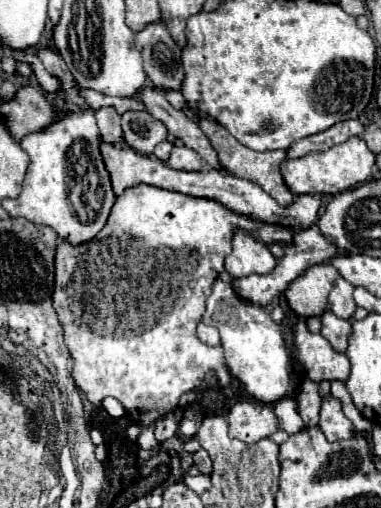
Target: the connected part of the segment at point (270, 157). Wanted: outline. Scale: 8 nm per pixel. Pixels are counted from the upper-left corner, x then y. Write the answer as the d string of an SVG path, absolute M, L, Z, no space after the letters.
M201 115L199 127L203 129L203 133L209 137L211 145L217 149L219 153L219 161L223 165L225 171L241 177L241 179L249 179L253 183L257 183L261 189L265 189L273 199L277 199L279 205L289 205L293 203L293 193L285 187L285 181L281 179L281 171L279 165L285 161L285 151L253 151L245 145L241 145L223 125L219 125L215 119L209 119L205 115Z

